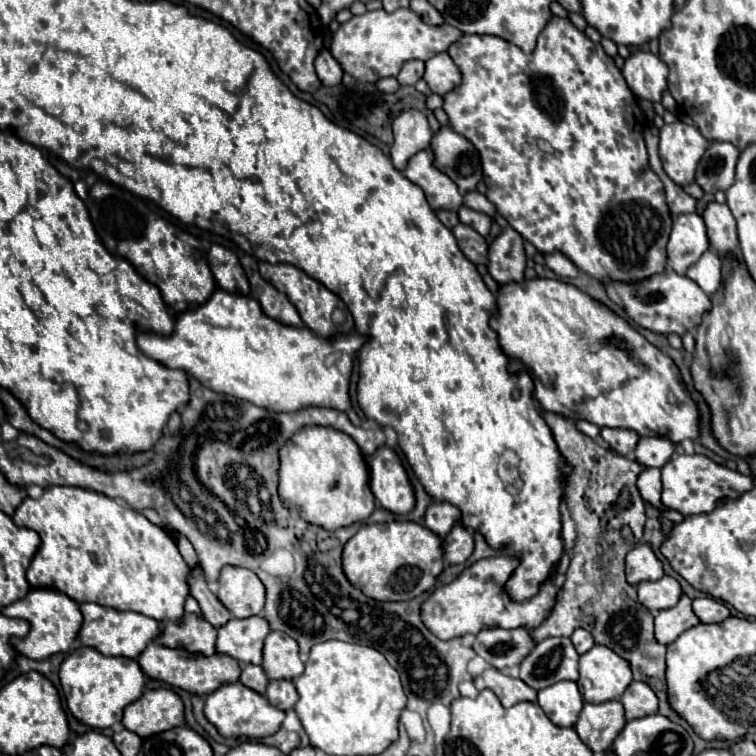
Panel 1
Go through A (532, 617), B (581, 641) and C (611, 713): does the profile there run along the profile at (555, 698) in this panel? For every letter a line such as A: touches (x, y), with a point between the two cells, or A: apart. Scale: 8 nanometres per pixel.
A: apart
B: apart
C: touches (578, 715)

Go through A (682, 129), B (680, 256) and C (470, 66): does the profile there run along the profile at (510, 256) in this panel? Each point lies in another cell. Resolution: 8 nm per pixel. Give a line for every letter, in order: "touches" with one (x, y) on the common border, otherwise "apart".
A: apart
B: apart
C: touches (517, 232)

